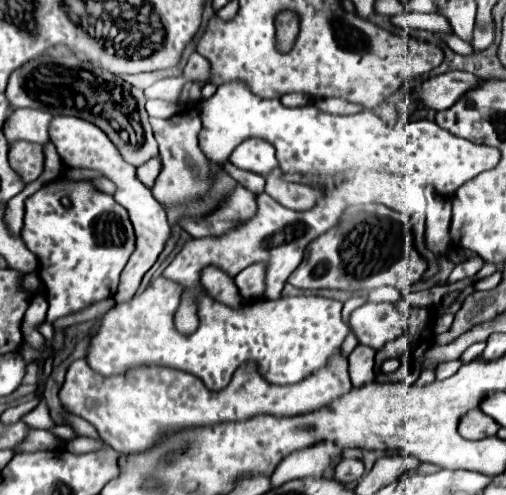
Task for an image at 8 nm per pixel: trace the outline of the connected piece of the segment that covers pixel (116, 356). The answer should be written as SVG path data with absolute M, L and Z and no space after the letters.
M158 276L150 282L150 286L144 292L140 292L140 296L136 294L132 300L110 308L104 314L96 336L90 340L90 348L86 356L90 368L94 368L102 376L112 376L112 374L124 374L128 368L134 366L150 366L150 364L170 366L198 376L208 390L222 390L228 386L234 370L240 364L252 360L258 364L260 374L268 382L294 384L304 380L316 368L324 366L334 356L334 352L340 350L342 340L348 334L348 326L342 322L340 316L342 312L340 300L322 298L322 296L296 296L296 298L278 298L278 300L262 298L256 302L248 302L242 310L234 310L214 300L212 296L208 296L206 290L202 290L198 294L198 320L200 320L198 330L186 336L180 334L174 326L174 314L176 308L180 306L183 291L183 287L176 282Z

